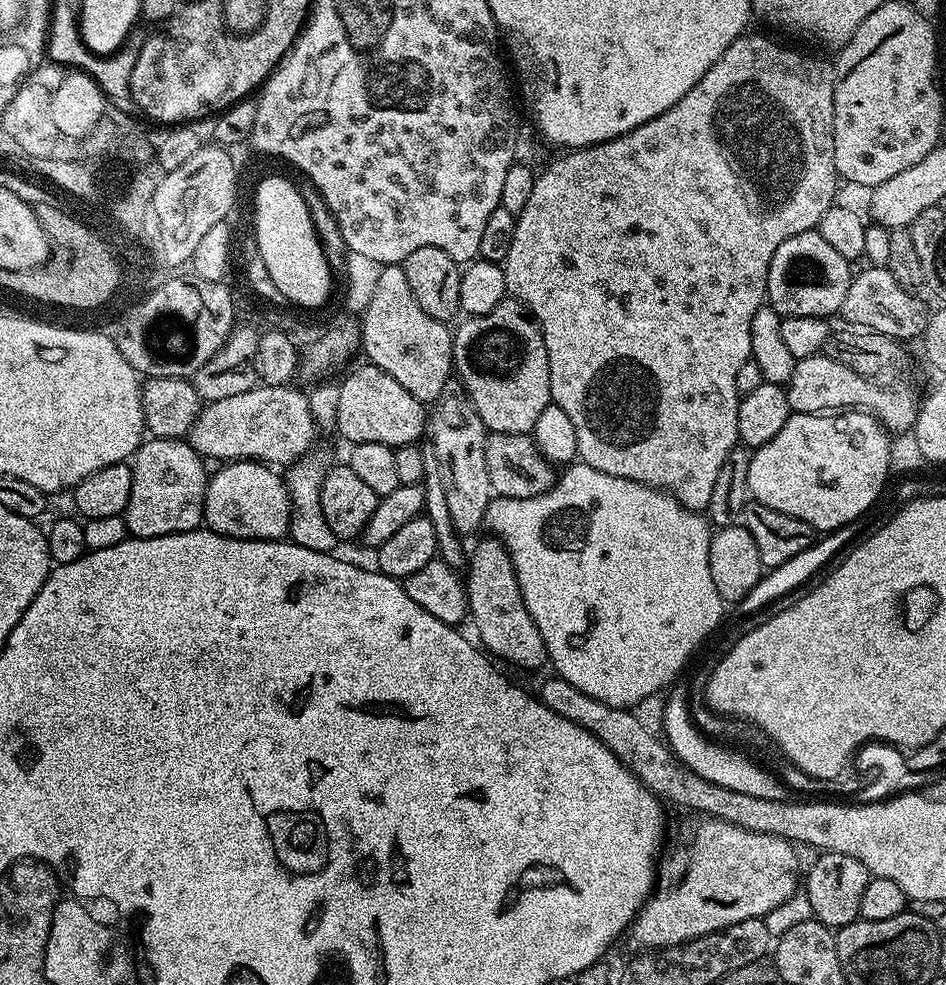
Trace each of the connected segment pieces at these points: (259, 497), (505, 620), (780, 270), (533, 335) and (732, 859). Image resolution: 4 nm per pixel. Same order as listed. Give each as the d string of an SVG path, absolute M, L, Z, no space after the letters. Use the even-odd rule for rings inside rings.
M234 460L225 463L217 472L213 471L208 478L208 489L206 490L206 498L204 499L204 524L211 531L219 534L219 536L229 536L230 538L238 538L239 540L283 540L289 535L290 525L292 523L292 499L288 496L288 486L283 475L280 476L275 467L269 466L258 460Z
M487 539L478 541L476 549L473 552L471 549L466 560L468 611L470 620L476 623L476 632L481 640L479 643L497 661L505 660L516 668L540 668L543 664L545 667L549 663L546 642L542 642L542 634L538 626L534 626L534 618L530 618L526 610L526 602L522 602L522 594L516 571L510 562L510 554L499 539Z
M818 230L794 234L794 238L786 238L778 250L774 250L774 258L770 258L770 270L768 271L768 295L767 303L780 315L785 316L822 316L835 317L840 311L842 302L846 302L846 290L850 290L850 282L854 275L853 265Z
M505 298L490 314L461 319L452 337L452 366L491 432L531 433L542 410L552 403L550 362L535 316L521 300Z
M700 814L688 819L692 820L684 820L677 826L672 845L663 849L658 860L656 887L626 933L636 950L669 948L738 922L763 918L798 891L802 868L800 872L797 849L789 841L781 836L746 830L713 816Z

